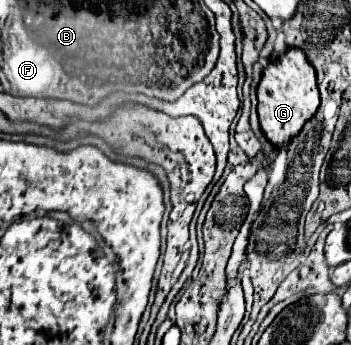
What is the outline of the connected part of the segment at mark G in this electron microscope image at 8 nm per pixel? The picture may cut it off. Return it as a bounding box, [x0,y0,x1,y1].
[257,48,319,146]

